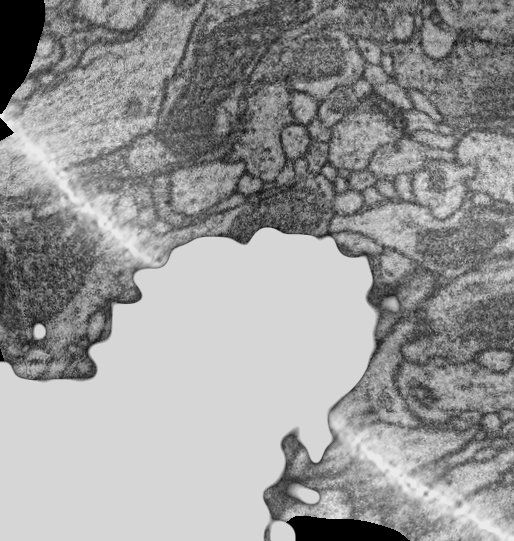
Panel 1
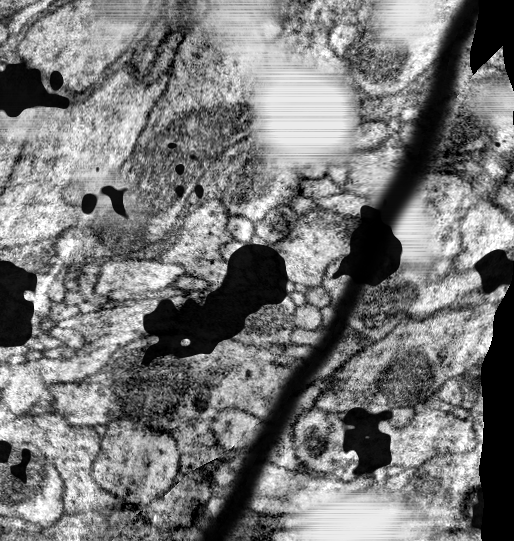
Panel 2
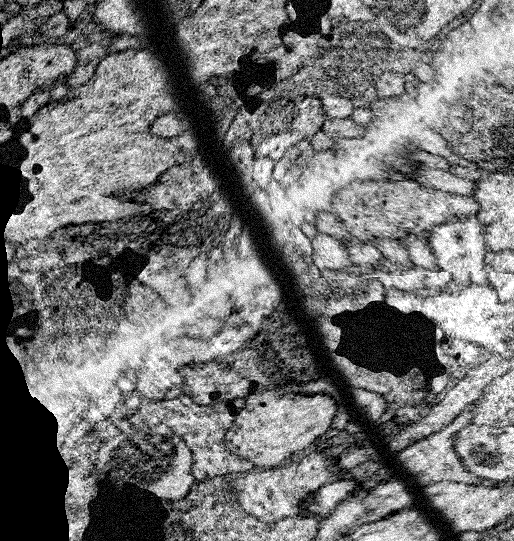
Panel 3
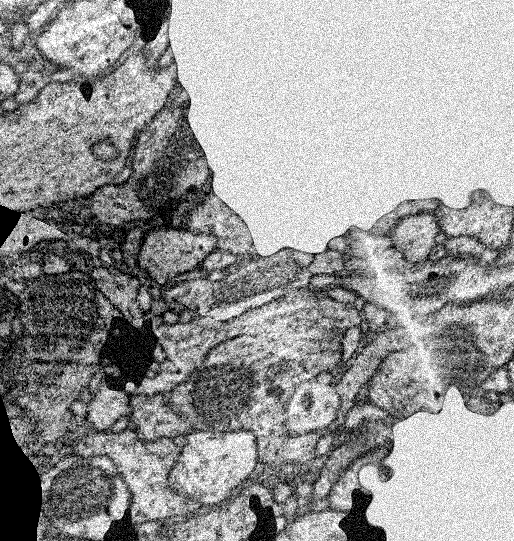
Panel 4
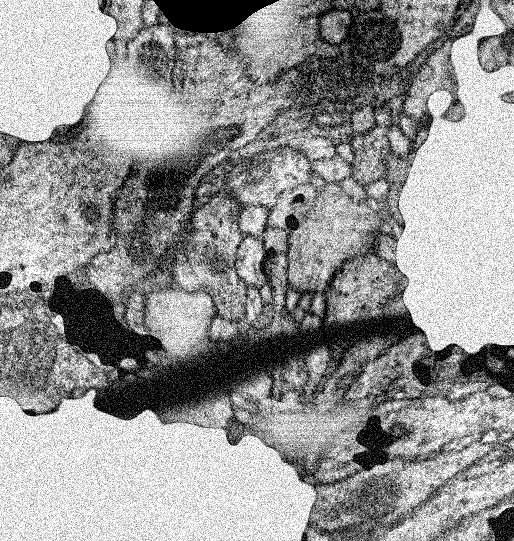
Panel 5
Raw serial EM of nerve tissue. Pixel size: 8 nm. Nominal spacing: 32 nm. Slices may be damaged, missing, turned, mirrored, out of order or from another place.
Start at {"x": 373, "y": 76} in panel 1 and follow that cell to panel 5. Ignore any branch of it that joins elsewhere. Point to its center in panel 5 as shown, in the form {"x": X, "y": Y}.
{"x": 334, "y": 170}

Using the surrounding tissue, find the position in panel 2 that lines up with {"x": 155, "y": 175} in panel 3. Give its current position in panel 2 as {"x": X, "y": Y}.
{"x": 58, "y": 231}

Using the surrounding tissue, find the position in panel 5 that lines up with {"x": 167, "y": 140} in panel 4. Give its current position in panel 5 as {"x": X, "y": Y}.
{"x": 138, "y": 203}

